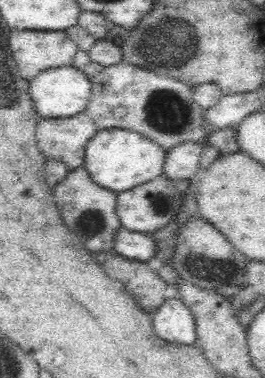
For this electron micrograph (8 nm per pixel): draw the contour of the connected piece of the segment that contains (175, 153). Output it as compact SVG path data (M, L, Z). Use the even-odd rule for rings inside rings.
M186 141L166 150L163 175L173 180L194 179L203 146L203 143Z

